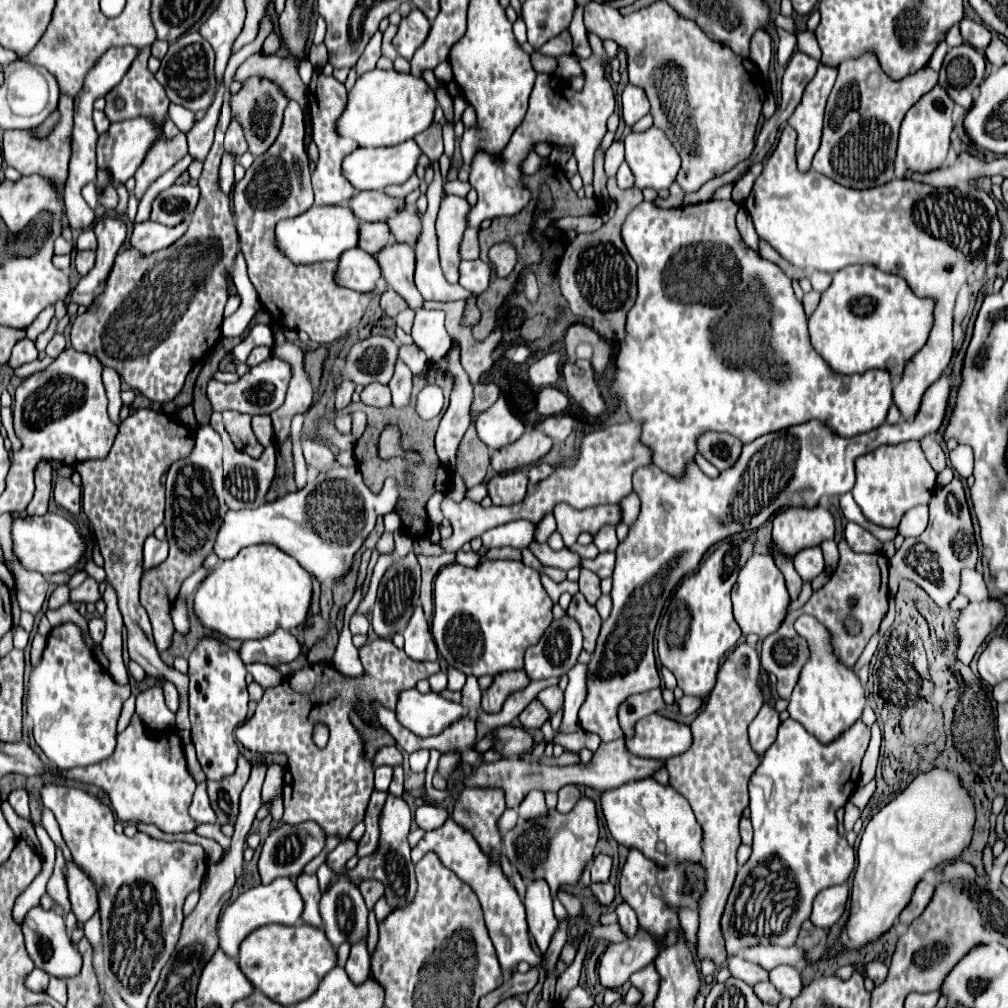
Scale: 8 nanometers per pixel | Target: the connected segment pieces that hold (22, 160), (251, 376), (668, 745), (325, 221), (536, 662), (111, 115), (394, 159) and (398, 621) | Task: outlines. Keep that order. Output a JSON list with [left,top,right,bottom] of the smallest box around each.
[[2,99,72,181],[206,357,292,415],[624,713,692,761],[274,205,360,265],[524,613,580,679],[106,47,170,123],[342,141,420,189],[372,553,420,639]]

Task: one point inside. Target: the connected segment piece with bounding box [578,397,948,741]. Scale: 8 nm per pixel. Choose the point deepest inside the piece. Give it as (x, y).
(680, 519)

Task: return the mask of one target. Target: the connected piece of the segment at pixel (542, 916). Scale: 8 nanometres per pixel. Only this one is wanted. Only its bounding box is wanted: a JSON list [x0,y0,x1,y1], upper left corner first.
[524,881,558,953]

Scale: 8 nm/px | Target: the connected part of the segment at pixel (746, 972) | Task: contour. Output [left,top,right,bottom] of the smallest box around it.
[728,955,768,985]

